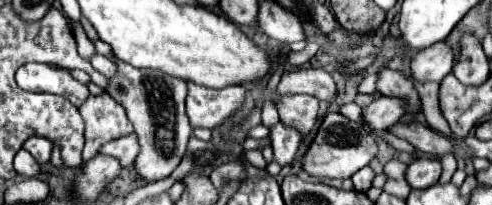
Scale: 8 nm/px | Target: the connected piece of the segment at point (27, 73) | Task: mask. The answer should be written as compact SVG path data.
M25 63L19 67L17 85L28 92L63 95L77 107L89 97L89 89L75 81L65 69L51 69L43 63Z

